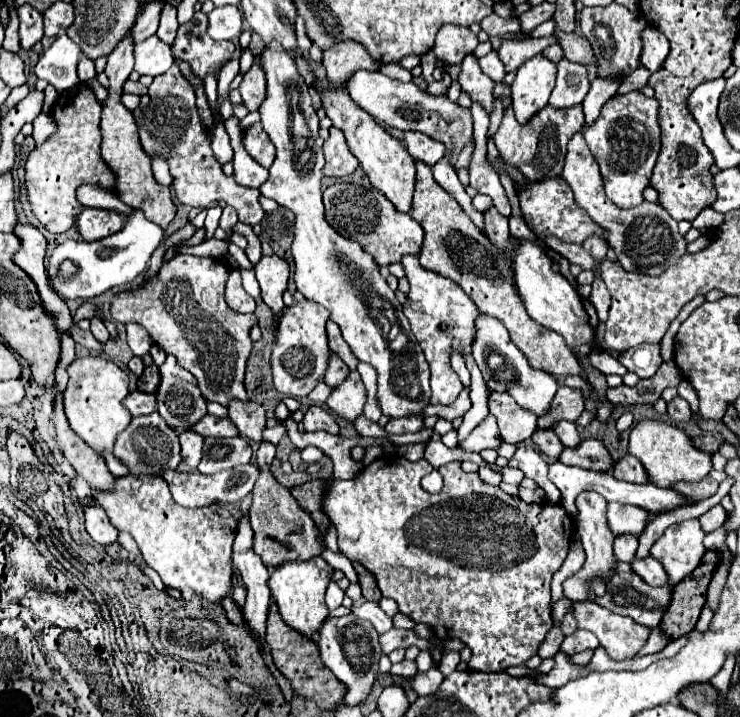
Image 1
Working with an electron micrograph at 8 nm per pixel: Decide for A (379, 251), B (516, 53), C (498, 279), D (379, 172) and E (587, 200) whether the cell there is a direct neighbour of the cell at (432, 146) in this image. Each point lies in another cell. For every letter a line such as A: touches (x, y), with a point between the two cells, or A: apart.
A: apart
B: apart
C: touches (424, 163)
D: touches (408, 152)
E: apart

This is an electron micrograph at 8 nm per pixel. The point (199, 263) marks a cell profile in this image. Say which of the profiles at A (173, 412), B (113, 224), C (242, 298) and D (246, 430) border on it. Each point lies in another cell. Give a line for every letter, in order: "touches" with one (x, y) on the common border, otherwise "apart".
A: touches (191, 373)
B: apart
C: touches (227, 302)
D: touches (236, 399)

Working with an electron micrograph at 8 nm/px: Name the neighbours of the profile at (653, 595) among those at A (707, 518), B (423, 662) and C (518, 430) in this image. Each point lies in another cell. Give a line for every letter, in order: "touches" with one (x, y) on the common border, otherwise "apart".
A: apart
B: apart
C: apart

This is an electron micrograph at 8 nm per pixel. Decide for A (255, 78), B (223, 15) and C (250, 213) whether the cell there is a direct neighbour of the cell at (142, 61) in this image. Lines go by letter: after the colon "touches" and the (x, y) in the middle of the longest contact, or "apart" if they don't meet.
A: apart
B: apart
C: touches (165, 72)

